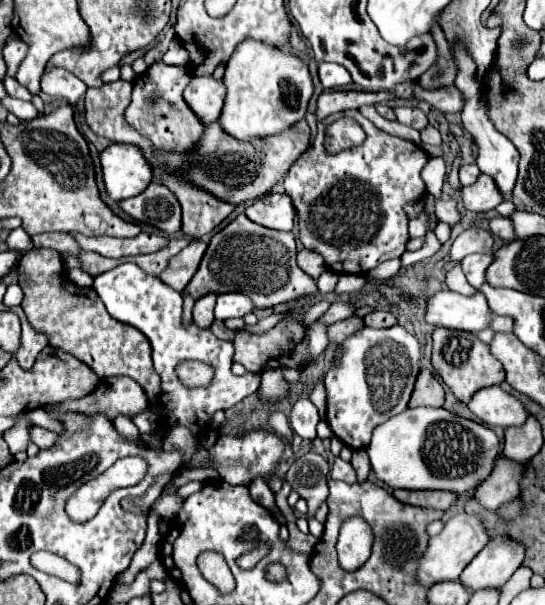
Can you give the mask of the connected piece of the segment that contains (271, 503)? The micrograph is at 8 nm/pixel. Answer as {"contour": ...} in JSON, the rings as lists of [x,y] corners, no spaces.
{"contour":[[[256,479],[249,485],[251,497],[270,510],[273,514],[279,513],[280,510],[276,505],[274,493],[263,479]]]}

